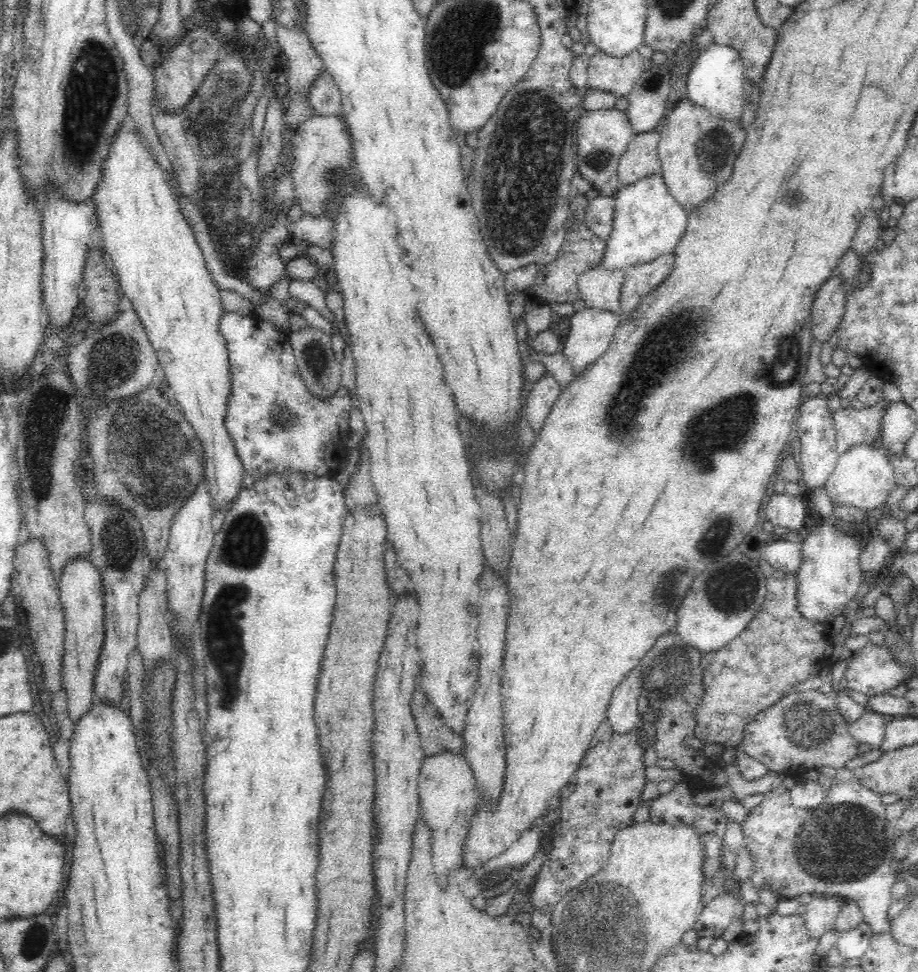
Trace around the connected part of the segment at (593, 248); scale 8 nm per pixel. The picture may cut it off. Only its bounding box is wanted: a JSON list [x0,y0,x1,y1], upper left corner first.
[526,195,606,305]

